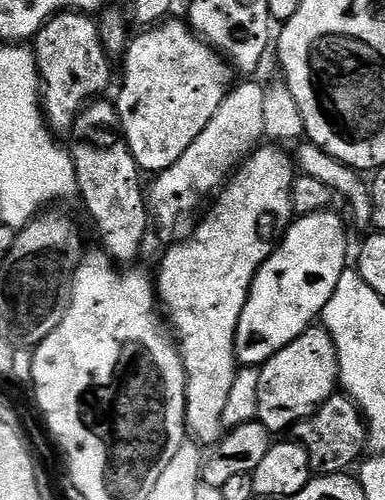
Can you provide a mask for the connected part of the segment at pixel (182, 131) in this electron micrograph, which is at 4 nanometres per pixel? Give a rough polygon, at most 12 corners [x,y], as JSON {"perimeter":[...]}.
{"perimeter":[[182,19],[140,31],[114,105],[158,174],[209,126],[231,65]]}

